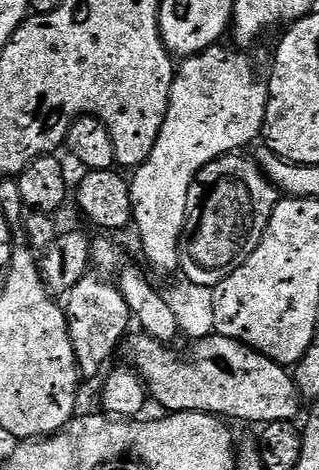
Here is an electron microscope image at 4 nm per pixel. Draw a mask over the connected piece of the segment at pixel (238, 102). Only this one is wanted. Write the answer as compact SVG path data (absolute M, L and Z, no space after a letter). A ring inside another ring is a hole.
M225 45L207 49L198 55L190 55L185 63L176 68L173 76L173 88L169 98L167 117L151 157L132 172L129 192L133 206L132 226L141 234L141 251L145 259L161 275L169 275L181 267L181 234L187 213L187 197L191 185L197 182L197 175L211 161L224 155L240 152L253 138L262 134L265 125L266 88L257 80L257 71L253 63L241 51L228 51Z

